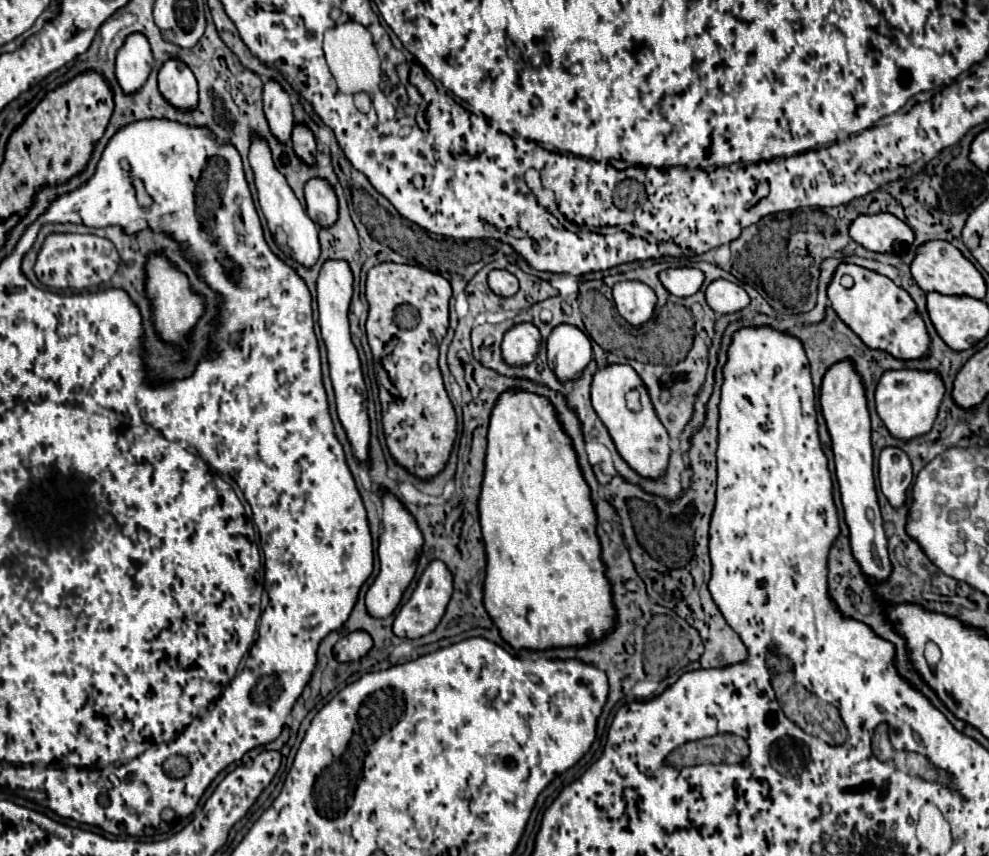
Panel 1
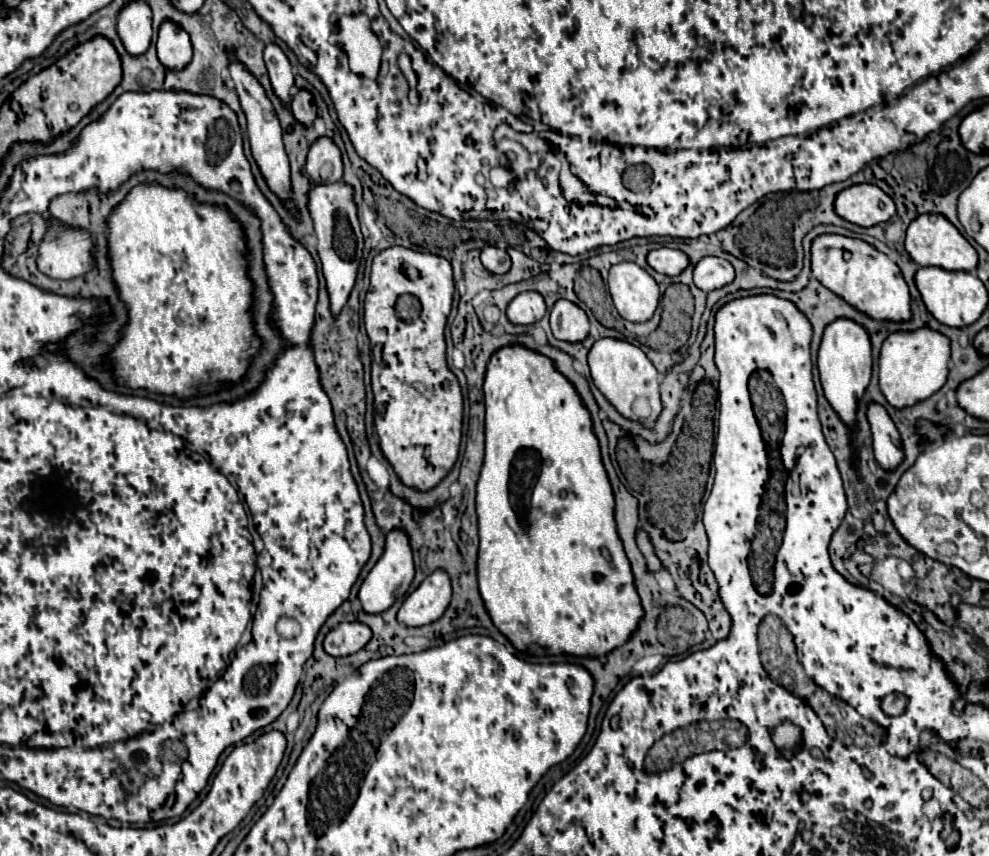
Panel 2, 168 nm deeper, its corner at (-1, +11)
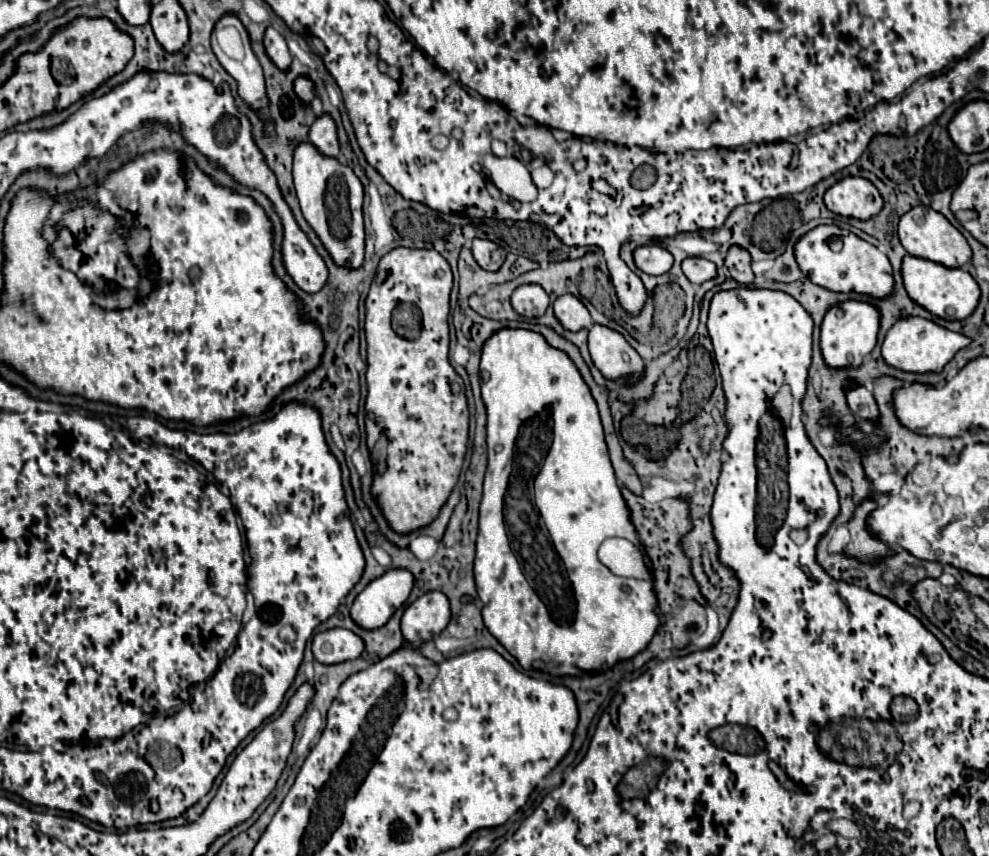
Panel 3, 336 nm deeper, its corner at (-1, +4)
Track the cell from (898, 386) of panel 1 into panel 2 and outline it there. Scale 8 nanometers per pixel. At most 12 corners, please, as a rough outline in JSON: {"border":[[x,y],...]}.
{"border":[[929,326],[889,334],[879,382],[905,408],[947,380],[949,338]]}

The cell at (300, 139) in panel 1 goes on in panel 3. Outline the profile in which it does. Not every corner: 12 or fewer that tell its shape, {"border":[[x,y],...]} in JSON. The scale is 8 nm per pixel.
{"border":[[299,77],[295,93],[305,105],[315,97],[311,79]]}

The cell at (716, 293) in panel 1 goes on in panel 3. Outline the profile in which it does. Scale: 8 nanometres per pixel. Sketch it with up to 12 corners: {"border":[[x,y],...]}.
{"border":[[689,257],[683,273],[693,285],[717,277],[717,265],[707,259]]}

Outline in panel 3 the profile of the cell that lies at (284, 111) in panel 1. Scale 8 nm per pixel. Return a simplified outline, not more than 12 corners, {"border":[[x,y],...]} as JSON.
{"border":[[273,27],[265,31],[263,45],[281,71],[291,65],[283,35]]}

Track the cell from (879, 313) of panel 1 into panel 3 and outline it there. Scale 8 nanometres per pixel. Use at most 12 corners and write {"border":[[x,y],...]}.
{"border":[[819,225],[795,257],[819,287],[893,295],[885,253],[847,229]]}

